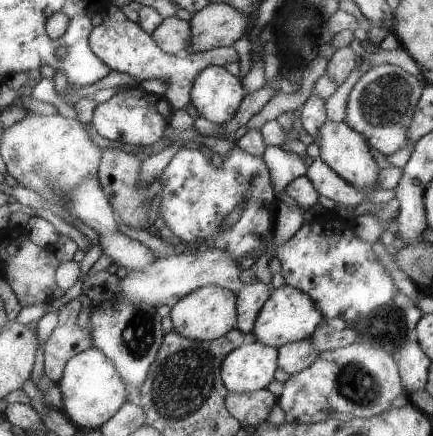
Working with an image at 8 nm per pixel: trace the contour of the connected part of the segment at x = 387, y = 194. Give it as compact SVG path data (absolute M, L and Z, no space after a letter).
M321 156L311 161L307 176L315 183L320 194L334 200L336 203L354 205L355 207L365 201L386 203L389 199L397 197L398 185L393 190L365 192L358 189L339 173L336 173Z

